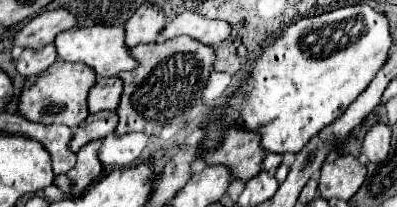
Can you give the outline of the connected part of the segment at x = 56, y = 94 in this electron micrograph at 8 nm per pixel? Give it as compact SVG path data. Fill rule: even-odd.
M55 61L53 67L49 67L41 75L29 77L25 81L23 91L19 95L19 113L25 119L43 123L43 125L59 123L59 125L67 125L67 127L77 127L89 115L87 93L93 87L93 81L95 81L95 73L91 67L85 67L81 63Z

